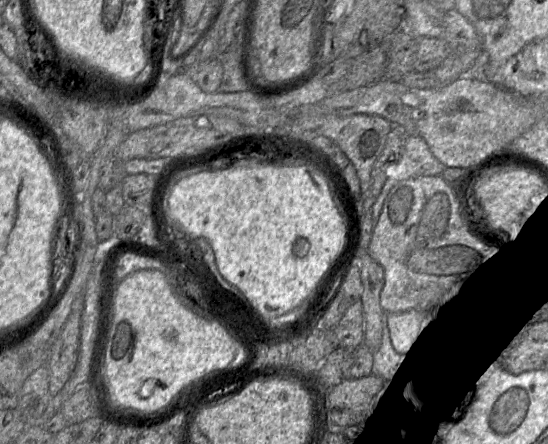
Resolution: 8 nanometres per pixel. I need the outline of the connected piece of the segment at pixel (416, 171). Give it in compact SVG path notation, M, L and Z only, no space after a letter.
M407 135L401 158L387 170L386 182L376 200L385 201L391 189L401 181L441 175L445 167L435 158L423 138Z

